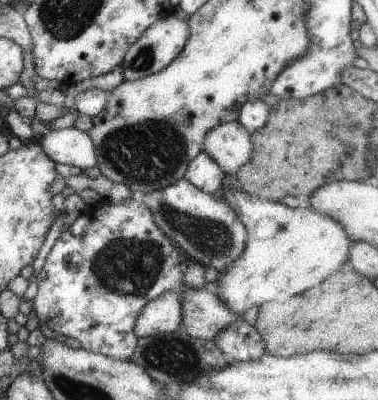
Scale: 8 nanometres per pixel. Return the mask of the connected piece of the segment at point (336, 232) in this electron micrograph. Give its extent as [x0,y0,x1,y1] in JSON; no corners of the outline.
[216,175,352,318]

